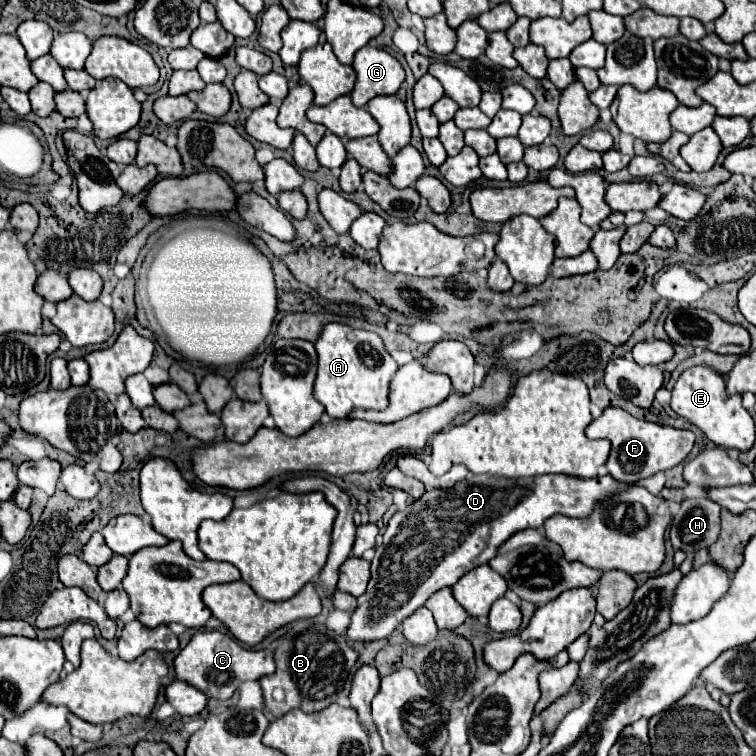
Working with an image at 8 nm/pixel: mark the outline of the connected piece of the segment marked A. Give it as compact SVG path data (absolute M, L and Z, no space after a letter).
M326 324L316 340L318 376L314 382L314 398L324 404L328 416L346 418L352 410L384 410L388 408L388 386L398 370L394 358L386 352L378 334L356 330L346 324Z

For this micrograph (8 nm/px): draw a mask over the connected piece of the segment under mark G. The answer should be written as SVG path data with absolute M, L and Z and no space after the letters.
M364 46L356 52L352 68L356 70L356 84L350 92L354 106L366 106L368 100L382 94L396 94L404 82L402 64L382 48Z

